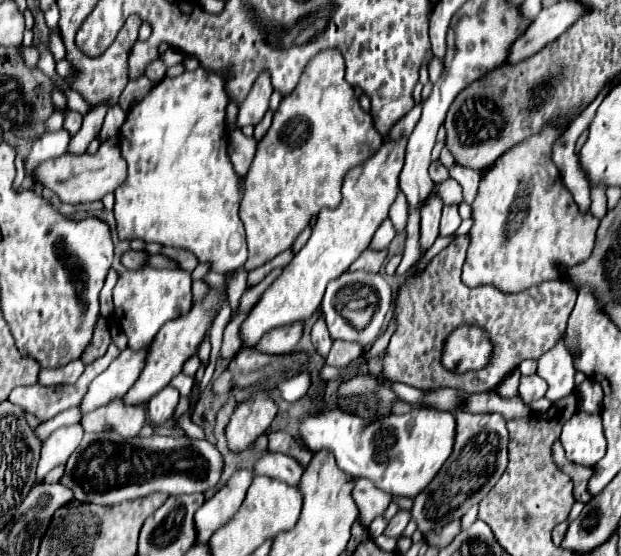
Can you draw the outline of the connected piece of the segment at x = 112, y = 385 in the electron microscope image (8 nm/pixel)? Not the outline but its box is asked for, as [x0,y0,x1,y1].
[79,349,147,415]

